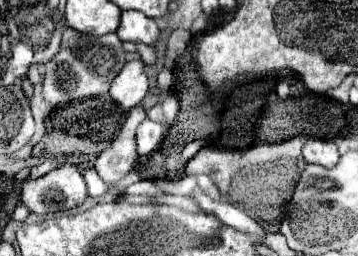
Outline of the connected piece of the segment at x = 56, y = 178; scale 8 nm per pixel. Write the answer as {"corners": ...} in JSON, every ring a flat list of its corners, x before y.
{"corners":[[64,164,38,180,24,182,22,204,34,214,48,214,80,206,86,196,88,192,82,174,74,166]]}

